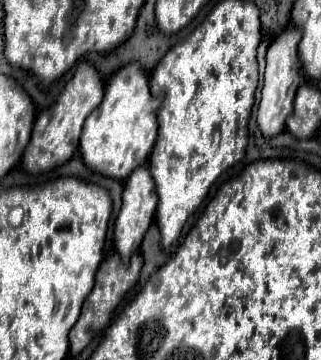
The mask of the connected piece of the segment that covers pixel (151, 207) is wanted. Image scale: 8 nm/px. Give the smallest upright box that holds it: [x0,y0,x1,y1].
[115,165,157,261]

